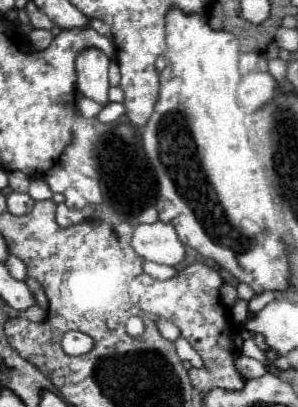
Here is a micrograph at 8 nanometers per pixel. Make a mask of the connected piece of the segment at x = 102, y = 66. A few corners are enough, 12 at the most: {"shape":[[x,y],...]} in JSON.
{"shape":[[96,47],[76,57],[76,87],[108,101],[110,59]]}

